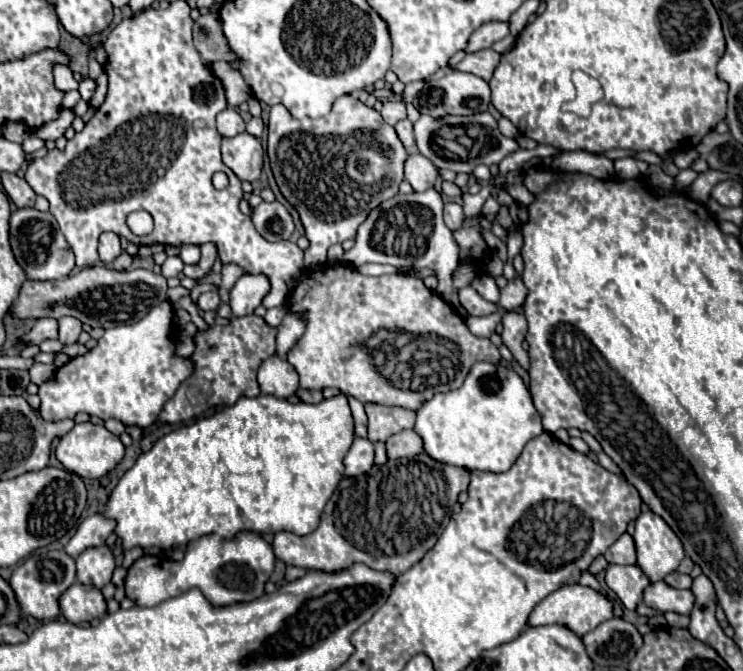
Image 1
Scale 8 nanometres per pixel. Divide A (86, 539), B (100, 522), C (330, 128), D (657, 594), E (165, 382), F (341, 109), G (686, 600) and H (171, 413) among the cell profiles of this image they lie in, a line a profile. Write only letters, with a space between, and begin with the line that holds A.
A B
C F
D G
E
H

